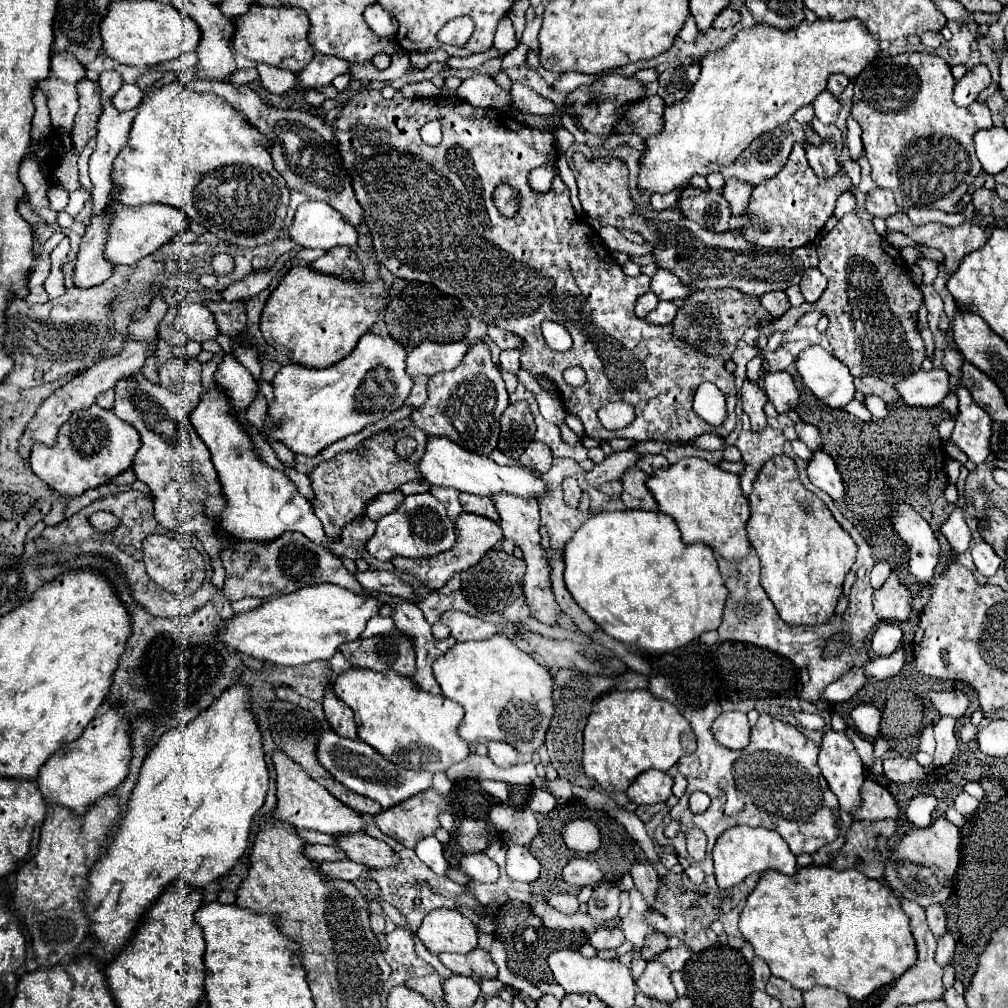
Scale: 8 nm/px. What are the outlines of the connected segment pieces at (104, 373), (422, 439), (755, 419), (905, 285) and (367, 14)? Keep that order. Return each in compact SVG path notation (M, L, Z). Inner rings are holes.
M128 340L128 342L126 342L126 348L124 348L118 356L100 360L100 362L94 364L92 368L88 368L88 370L84 370L82 374L78 374L76 378L72 378L66 386L58 388L50 398L44 400L44 404L36 410L34 418L28 422L26 432L24 432L22 440L20 440L20 456L22 456L24 460L28 460L28 454L30 454L30 448L32 448L32 440L40 440L40 442L44 442L44 444L54 444L58 428L70 418L72 412L84 410L84 408L92 406L94 400L96 400L96 396L98 396L100 392L106 392L108 388L114 388L116 380L126 378L126 376L132 376L134 372L138 372L138 370L144 366L146 356L148 356L148 344L140 344L140 342Z
M390 428L362 440L354 450L348 452L340 452L330 460L320 462L312 472L310 472L310 486L314 492L314 498L310 500L312 510L316 512L318 520L324 526L324 532L328 538L340 538L342 528L354 520L362 520L364 518L364 506L370 498L374 498L380 492L386 490L398 490L402 484L412 482L412 480L420 480L420 472L416 472L416 460L420 460L420 456L424 456L424 448L426 448L426 434L416 428L404 428L404 430L396 430L392 432ZM404 436L412 436L418 440L418 450L410 456L410 460L398 460L398 456L394 454L394 444L404 438Z
M750 378L744 380L742 388L740 388L740 400L742 400L742 408L744 412L748 414L750 418L750 424L752 424L752 430L758 432L758 430L764 430L766 428L766 414L764 414L764 406L768 402L764 390L754 384Z
M854 212L846 214L838 220L838 224L826 234L826 238L818 244L818 270L828 278L828 288L824 290L822 298L811 304L805 302L797 307L790 308L780 319L768 326L759 325L761 333L770 336L776 331L787 332L792 329L808 311L821 311L830 318L826 338L832 346L832 354L848 366L854 378L858 376L874 376L888 384L898 384L904 376L918 372L920 364L926 356L924 342L920 332L914 326L914 316L918 308L924 304L920 288L912 282L910 270L904 264L900 250L896 250L886 238L878 236L872 222L860 220Z
M380 4L368 6L364 10L364 20L370 26L370 30L380 38L392 38L398 30L396 20L392 16L388 16L388 12L384 12L384 8Z

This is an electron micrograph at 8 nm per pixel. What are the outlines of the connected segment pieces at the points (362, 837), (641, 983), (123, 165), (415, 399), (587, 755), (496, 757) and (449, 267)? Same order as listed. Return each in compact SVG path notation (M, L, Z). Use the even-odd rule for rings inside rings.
M368 834L338 836L338 848L342 848L352 862L368 864L370 868L392 868L392 864L396 864L396 852L392 852L386 842Z
M656 960L648 962L642 976L636 980L636 986L648 998L654 998L654 1000L660 1000L666 1004L672 1004L678 998L674 986L670 982L670 970Z
M172 82L146 98L132 122L128 144L114 160L112 178L116 196L110 204L142 206L142 204L170 204L180 208L190 222L198 222L216 238L228 244L256 248L278 240L286 210L290 204L290 188L276 172L270 158L272 144L244 120L230 104L214 94L196 94L186 90L180 82Z
M418 376L418 378L414 380L414 388L412 388L412 392L410 392L410 400L406 402L406 406L418 408L420 404L424 404L424 400L428 400L426 386L428 386L428 378L426 378L426 376Z
M614 690L592 708L584 728L582 766L608 792L626 792L632 780L646 770L668 772L684 754L696 750L696 738L688 720L676 706L654 698L648 690Z
M486 742L488 746L488 756L492 758L492 762L500 768L510 768L514 766L516 760L516 750L504 742Z
M364 90L352 96L336 116L334 136L344 168L352 178L356 200L364 210L364 220L370 228L378 262L398 278L426 282L458 298L462 306L482 322L522 336L526 342L520 358L522 368L530 374L544 372L558 384L564 408L582 420L590 438L600 442L608 442L610 438L628 438L636 442L668 440L682 444L706 432L726 438L734 430L734 408L738 398L734 374L726 372L724 360L704 356L680 342L672 336L672 326L650 326L642 318L634 316L634 302L650 290L650 278L646 274L630 278L622 272L598 232L590 224L582 222L574 212L570 190L560 176L554 176L548 192L536 192L530 188L530 172L538 166L546 166L550 158L556 158L554 138L550 132L524 126L508 112L496 108L472 108L472 104L464 104L464 100L450 96L406 98L396 92L394 98L386 100L380 90ZM432 118L442 120L444 136L440 146L426 146L420 138L420 128ZM498 178L512 184L520 196L520 212L516 212L516 216L500 214L492 200ZM542 320L566 326L574 342L572 348L566 352L550 350L542 338ZM568 366L584 368L588 378L584 386L574 388L562 378L562 372ZM702 382L716 384L726 396L728 416L720 426L708 424L692 410L696 388ZM616 400L632 404L636 420L622 430L610 432L598 422L596 412Z

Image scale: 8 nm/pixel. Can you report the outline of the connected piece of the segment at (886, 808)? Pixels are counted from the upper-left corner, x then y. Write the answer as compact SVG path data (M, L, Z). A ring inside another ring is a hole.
M866 778L862 786L862 806L856 810L856 820L898 820L898 804L894 796L878 782Z

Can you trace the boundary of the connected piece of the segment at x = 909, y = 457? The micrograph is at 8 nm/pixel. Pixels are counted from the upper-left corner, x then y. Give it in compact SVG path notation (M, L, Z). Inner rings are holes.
M796 376L796 386L800 390L800 400L794 410L798 412L802 422L808 422L820 430L822 450L828 456L832 456L844 480L844 488L846 488L844 500L834 504L836 510L832 510L838 524L846 532L858 530L864 536L864 540L870 544L872 556L876 560L878 558L876 538L888 538L884 536L888 532L884 532L884 528L880 526L890 524L888 518L894 512L892 504L902 500L928 520L928 524L934 528L942 544L944 550L942 556L948 558L952 554L952 546L940 534L940 526L952 514L954 504L950 504L944 496L944 488L948 486L948 476L944 472L946 456L942 452L942 442L936 430L938 408L910 408L904 402L892 402L888 404L886 418L862 422L844 410L824 406L800 382L798 376ZM928 410L934 410L934 414L928 414ZM876 508L884 508L884 510L876 510Z

